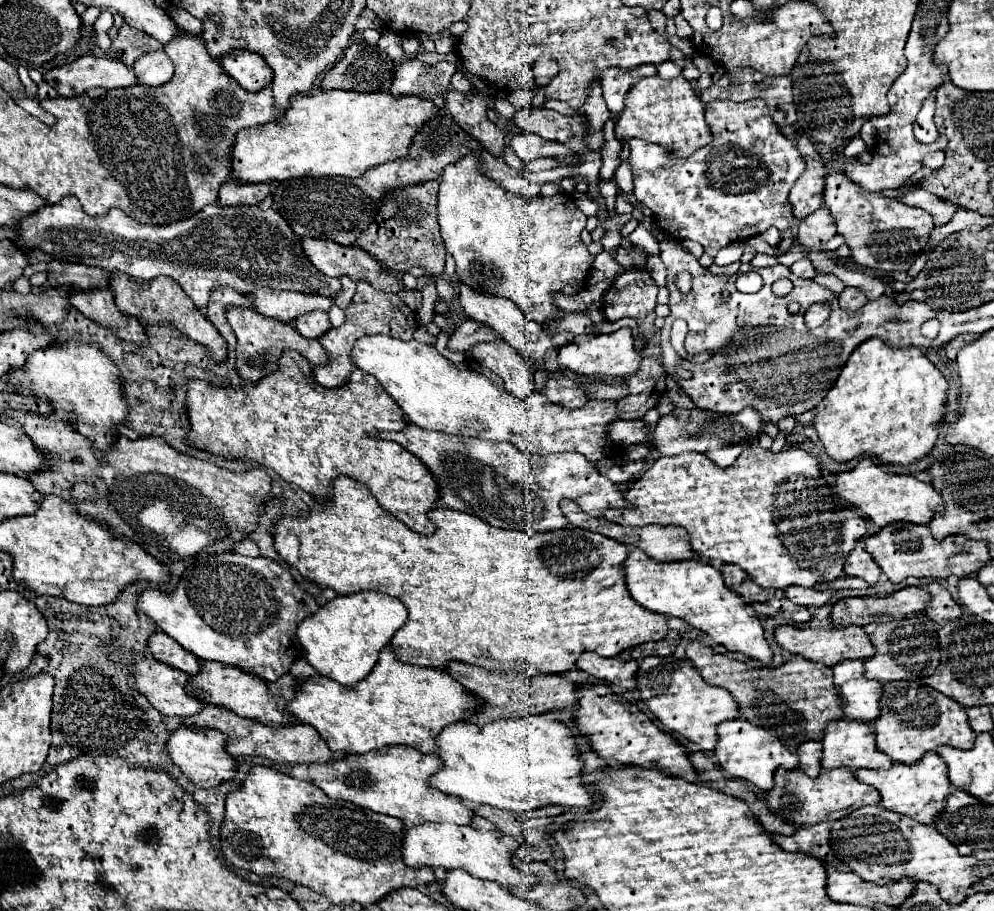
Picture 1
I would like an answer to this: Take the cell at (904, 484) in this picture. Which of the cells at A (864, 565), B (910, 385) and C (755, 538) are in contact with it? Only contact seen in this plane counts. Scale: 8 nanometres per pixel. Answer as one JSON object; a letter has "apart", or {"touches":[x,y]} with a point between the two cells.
{"A":"apart","B":{"touches":[866,456]},"C":{"touches":[845,502]}}

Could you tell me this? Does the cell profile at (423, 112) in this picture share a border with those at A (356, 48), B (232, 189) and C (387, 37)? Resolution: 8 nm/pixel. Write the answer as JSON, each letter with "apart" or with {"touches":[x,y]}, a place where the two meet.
{"A":{"touches":[355,91]},"B":{"touches":[250,183]},"C":"apart"}

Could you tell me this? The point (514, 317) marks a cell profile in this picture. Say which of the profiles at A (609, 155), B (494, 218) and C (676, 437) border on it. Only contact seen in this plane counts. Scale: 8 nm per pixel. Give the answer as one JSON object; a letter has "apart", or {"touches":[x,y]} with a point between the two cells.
{"A":"apart","B":{"touches":[504,297]},"C":"apart"}

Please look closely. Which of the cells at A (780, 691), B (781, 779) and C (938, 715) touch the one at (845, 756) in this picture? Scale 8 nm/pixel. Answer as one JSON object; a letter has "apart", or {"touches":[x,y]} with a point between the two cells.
{"A":{"touches":[826,724]},"B":{"touches":[838,767]},"C":{"touches":[877,747]}}

